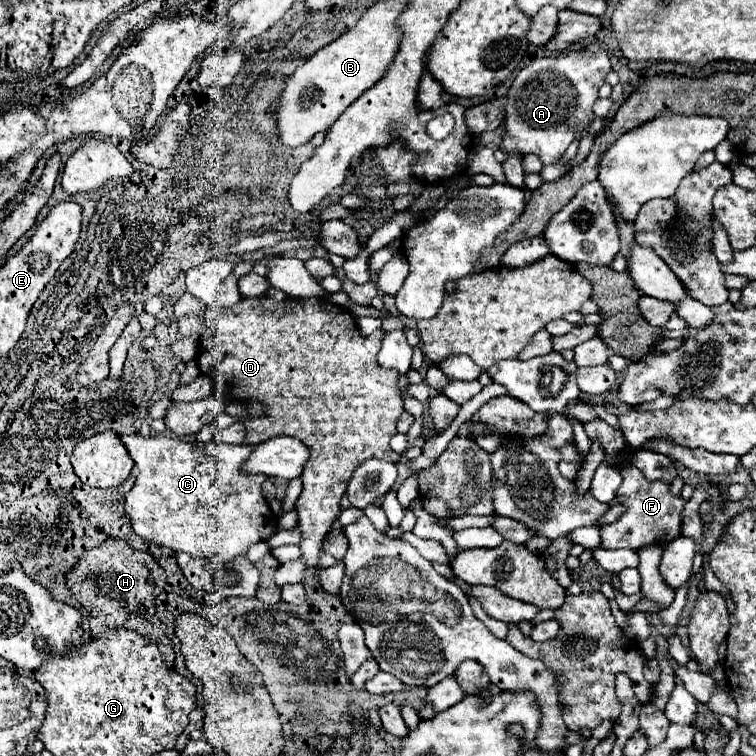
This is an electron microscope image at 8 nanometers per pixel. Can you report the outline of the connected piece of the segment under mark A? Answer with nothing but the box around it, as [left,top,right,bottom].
[502,45,612,165]

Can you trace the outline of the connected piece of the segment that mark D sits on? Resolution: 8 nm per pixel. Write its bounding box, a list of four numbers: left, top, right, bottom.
[178,297,404,571]

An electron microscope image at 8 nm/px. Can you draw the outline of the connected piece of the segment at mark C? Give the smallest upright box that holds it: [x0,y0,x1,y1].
[120,433,276,563]

